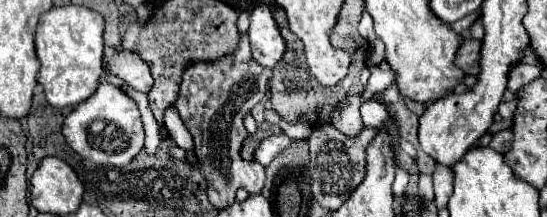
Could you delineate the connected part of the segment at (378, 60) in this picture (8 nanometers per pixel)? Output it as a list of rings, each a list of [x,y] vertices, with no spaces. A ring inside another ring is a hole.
[[[380,40],[374,41],[374,50],[369,50],[367,65],[380,65],[385,61],[385,47]]]

